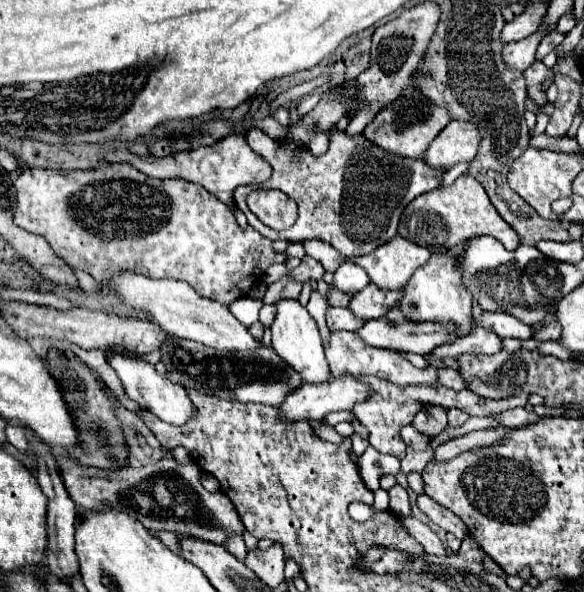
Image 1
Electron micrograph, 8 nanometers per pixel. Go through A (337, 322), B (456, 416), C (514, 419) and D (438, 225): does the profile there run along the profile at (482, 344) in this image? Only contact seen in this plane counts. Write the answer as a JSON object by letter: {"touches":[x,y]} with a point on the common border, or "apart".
{"A":"apart","B":"apart","C":"apart","D":"apart"}

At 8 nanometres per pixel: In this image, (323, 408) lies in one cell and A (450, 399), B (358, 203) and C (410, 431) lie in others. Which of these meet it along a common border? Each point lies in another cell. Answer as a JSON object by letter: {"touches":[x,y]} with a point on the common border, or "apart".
{"A":{"touches":[367,393]},"B":"apart","C":"apart"}

